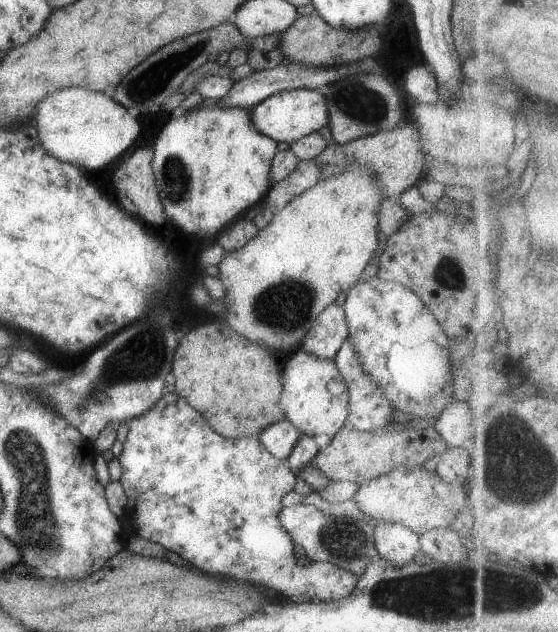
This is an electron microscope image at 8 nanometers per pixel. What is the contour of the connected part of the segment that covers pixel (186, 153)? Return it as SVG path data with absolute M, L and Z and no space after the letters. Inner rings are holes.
M204 102L201 106L185 111L178 118L171 118L162 126L152 141L152 149L153 172L169 227L205 237L208 241L263 201L272 186L269 173L278 144L257 130L249 108L229 108L216 102Z

